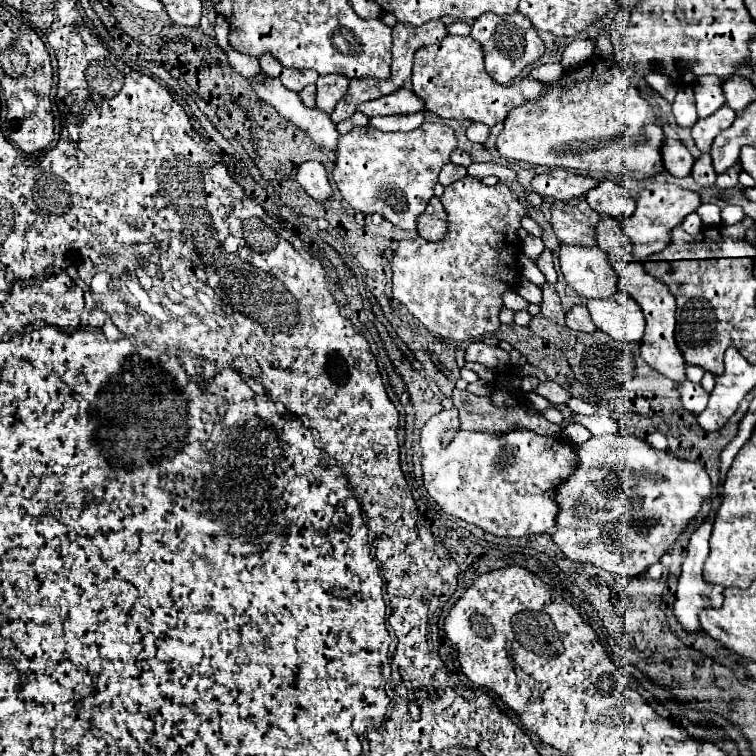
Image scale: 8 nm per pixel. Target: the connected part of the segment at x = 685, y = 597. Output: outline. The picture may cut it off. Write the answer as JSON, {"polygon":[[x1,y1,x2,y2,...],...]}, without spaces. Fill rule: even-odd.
{"polygon":[[714,498,714,500,712,500,712,512,710,512,708,522,702,524,702,526,698,526,698,530,692,534,690,544,688,544,688,550,686,550,686,558,684,558,684,562,682,562,682,576,680,576,680,580,678,580,676,602,674,602,674,616,676,616,676,620,682,624,682,628,684,628,686,632,690,632,690,634,696,634,696,632,702,630,702,626,700,626,700,622,698,622,698,614,700,614,704,608,720,608,720,606,722,606,722,592,724,592,724,588,722,588,722,586,720,586,720,588,718,588,718,586,708,586,708,584,704,582,704,578,702,578,704,560,706,560,708,552,710,552,710,548,708,548,708,540,710,540,710,532,712,532,710,520,712,520,712,516,716,514,718,506,720,506,720,498]]}

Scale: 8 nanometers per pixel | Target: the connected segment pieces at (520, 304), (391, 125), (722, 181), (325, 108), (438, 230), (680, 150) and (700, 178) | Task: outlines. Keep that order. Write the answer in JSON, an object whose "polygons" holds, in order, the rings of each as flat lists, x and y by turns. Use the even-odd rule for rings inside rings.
{"polygons":[[[516,292,506,294,504,302,506,302,506,306,508,306,512,312,518,312,518,310,526,310,526,308,528,308,528,302,526,302,520,294,516,294]],[[416,112,414,116,376,116,370,118,370,126,382,130,382,132,410,132,416,130,424,122,424,112]],[[736,162,732,168,728,168,730,172,724,172,724,174,720,174,718,176,718,186,722,186,722,188,728,188,728,186,734,186,734,184,738,184,738,174,740,174,740,162]],[[342,74,319,76,316,85,316,107,326,114,332,114,340,98,346,94,348,78]],[[436,196,430,198,426,212,422,212,422,216,418,216,416,230,422,238,426,238,430,242,444,238,444,234,446,234,446,212,444,212,444,206,440,204,440,200]],[[666,140,666,146,662,148,662,156,664,156,664,168,678,178,684,178,690,174,694,158,688,152,688,148,678,142,678,140]],[[702,154,696,164,694,164,694,180,698,184,714,184,716,182,716,172,714,172,714,166,712,166,712,158,710,154]]]}

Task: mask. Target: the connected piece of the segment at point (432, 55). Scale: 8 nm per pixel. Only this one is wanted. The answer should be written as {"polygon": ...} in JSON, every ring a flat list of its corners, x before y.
{"polygon":[[446,36,442,42,424,46,416,52,414,74,412,74,412,92,424,100,424,110,434,112,440,118,448,120,470,120,494,126,502,122,514,106,538,98,544,94,544,88,538,80,524,78,520,84,502,86,496,84,484,70,482,46,474,38,464,36]]}

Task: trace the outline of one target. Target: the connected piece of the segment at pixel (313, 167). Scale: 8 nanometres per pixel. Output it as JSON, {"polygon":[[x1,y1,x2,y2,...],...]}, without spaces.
{"polygon":[[304,162,298,168,296,178,298,178,300,186,306,190,306,194,310,198,314,198,316,202,324,204,324,202,332,200,332,186,330,186,326,170,320,162]]}

